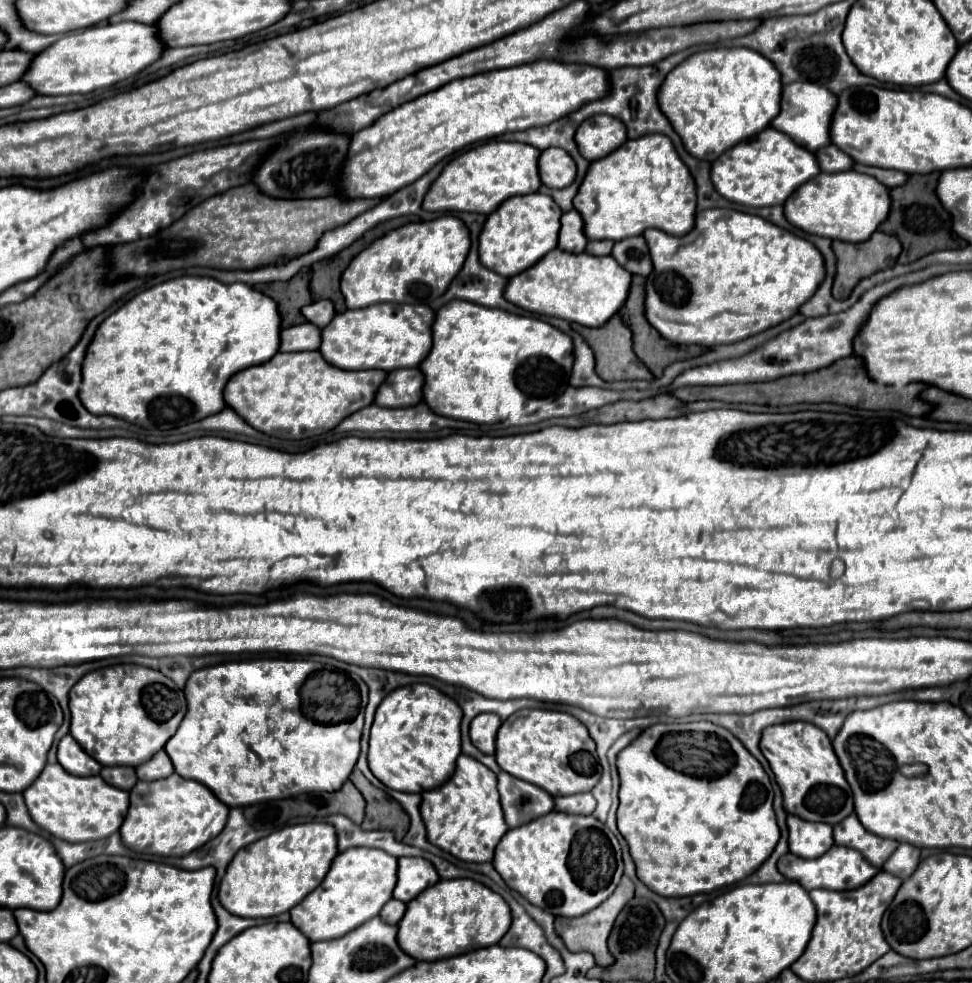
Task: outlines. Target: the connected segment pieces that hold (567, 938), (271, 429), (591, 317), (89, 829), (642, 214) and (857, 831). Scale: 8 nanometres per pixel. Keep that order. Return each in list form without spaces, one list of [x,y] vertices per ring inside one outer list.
[[[623,875],[619,887],[613,891],[613,895],[609,899],[605,899],[599,907],[595,907],[595,911],[589,911],[587,915],[581,915],[581,917],[575,917],[575,919],[567,919],[567,917],[555,917],[555,931],[559,933],[559,937],[565,941],[567,949],[569,951],[589,951],[593,953],[595,957],[595,963],[599,967],[609,967],[613,963],[613,955],[609,953],[607,949],[607,937],[611,933],[611,927],[613,927],[613,921],[615,917],[619,915],[619,911],[625,907],[625,903],[633,897],[635,893],[635,885],[633,881]]]
[[[301,351],[301,353],[277,353],[263,365],[255,365],[235,373],[225,387],[225,401],[231,409],[237,411],[251,427],[279,439],[305,439],[337,427],[347,415],[373,403],[375,393],[381,383],[387,379],[387,371],[343,371],[333,367],[323,359],[319,351]]]
[[[555,249],[551,251],[551,255],[545,255],[543,261],[539,261],[535,267],[523,271],[523,275],[515,275],[515,279],[509,279],[505,295],[507,301],[525,311],[559,317],[585,327],[601,327],[623,307],[629,295],[629,285],[631,273],[623,271],[623,267],[619,267],[619,263],[611,259],[611,255],[575,255]]]
[[[59,763],[47,765],[41,775],[23,791],[23,797],[33,821],[39,827],[71,843],[97,841],[117,833],[129,809],[127,791],[105,783],[99,775],[75,777],[67,773]]]
[[[667,135],[629,139],[611,155],[591,163],[587,173],[573,203],[583,217],[587,239],[621,241],[643,235],[651,227],[681,237],[693,229],[697,207],[695,179]]]
[[[851,813],[843,823],[833,825],[833,839],[835,845],[845,845],[859,851],[871,865],[883,867],[885,861],[891,857],[895,847],[899,845],[895,839],[883,839],[869,833],[855,813]]]

